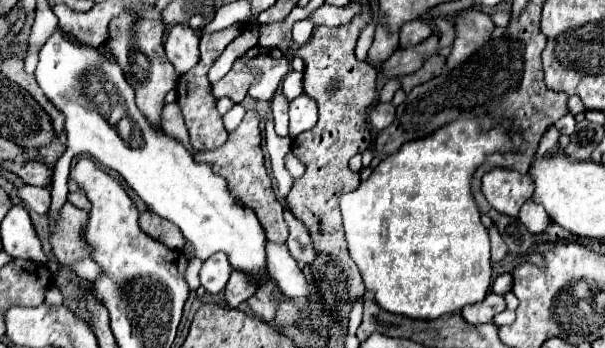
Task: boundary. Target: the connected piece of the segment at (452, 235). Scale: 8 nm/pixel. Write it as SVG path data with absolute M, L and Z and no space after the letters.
M459 118L455 122L449 122L447 126L441 126L439 130L435 130L435 134L429 134L427 138L417 138L415 142L405 142L401 146L399 152L387 156L373 172L367 180L361 180L359 188L347 194L339 196L339 206L341 206L341 214L343 214L343 226L345 226L345 234L347 234L347 244L349 244L349 254L353 258L353 262L359 266L365 288L371 290L375 302L393 314L403 314L409 318L439 318L447 312L459 312L463 306L467 304L475 304L481 302L487 296L489 290L489 282L491 282L491 262L489 262L489 234L487 228L481 224L481 212L477 208L475 196L471 192L471 184L473 184L473 176L477 172L477 168L485 162L487 156L499 152L499 154L509 154L509 152L517 152L521 138L521 132L515 128L513 120L505 120L499 118L491 130L483 130L481 128L481 120L483 118Z

